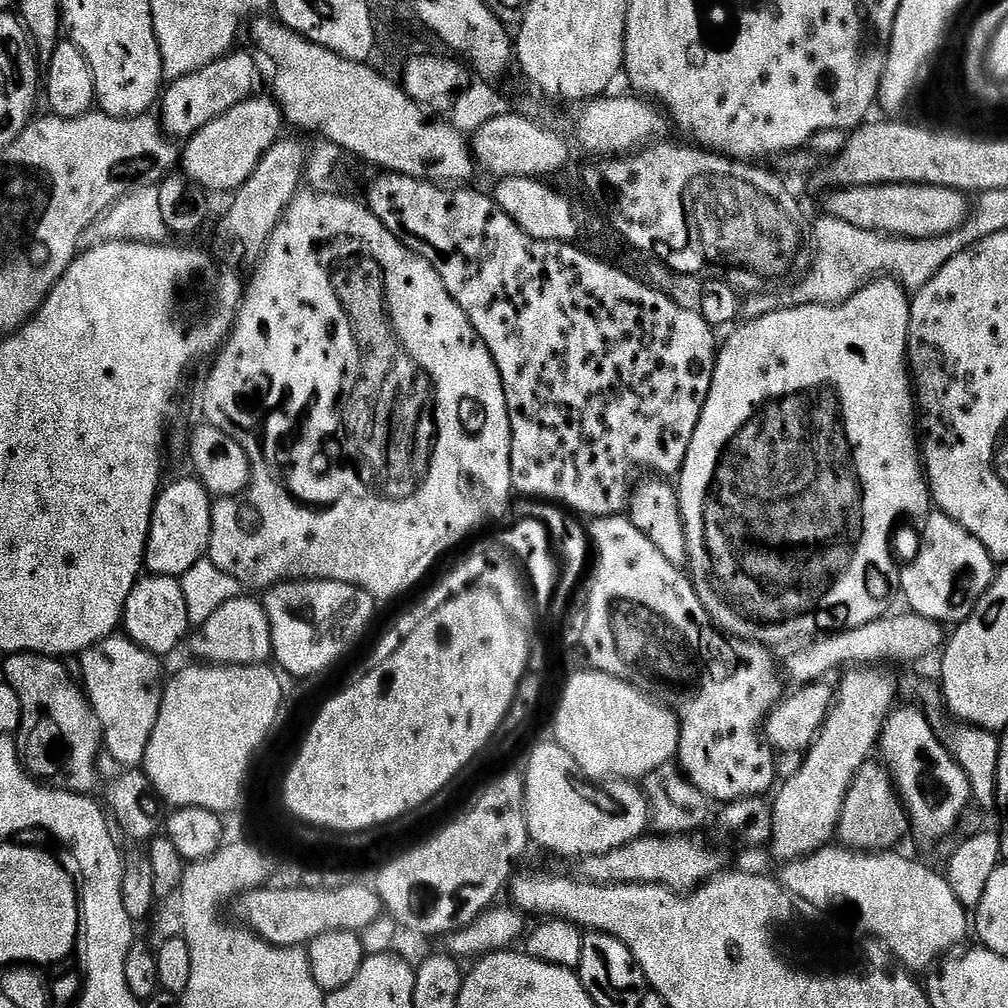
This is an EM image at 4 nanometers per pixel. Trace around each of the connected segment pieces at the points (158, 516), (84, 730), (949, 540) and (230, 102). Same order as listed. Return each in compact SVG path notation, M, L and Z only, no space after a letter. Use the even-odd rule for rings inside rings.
M199 479L176 480L161 487L144 551L144 568L154 576L182 577L194 562L205 559L212 537L213 497Z
M18 652L5 660L3 679L22 698L24 717L14 739L25 769L33 777L56 786L87 789L84 787L96 780L96 759L100 752L102 756L104 731L83 687L74 676L72 681L64 665L67 663L57 657Z
M933 511L923 524L924 533L920 536L916 557L900 568L899 591L902 596L904 592L904 600L915 615L935 620L941 626L961 624L996 579L997 565L986 546L946 513Z
M233 50L226 56L220 56L210 62L210 66L202 66L202 70L194 70L194 74L171 81L163 89L158 119L169 137L192 136L202 130L202 126L214 122L214 118L222 118L226 110L234 110L234 106L244 100L253 99L255 92L252 91L260 80L260 72L256 69L255 58L248 52L240 51Z

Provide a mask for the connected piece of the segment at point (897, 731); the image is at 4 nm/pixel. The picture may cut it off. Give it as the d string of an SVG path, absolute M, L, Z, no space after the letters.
M919 707L900 708L889 712L888 720L880 731L878 756L888 773L892 775L892 782L900 794L900 801L908 812L911 835L916 835L920 840L940 840L960 820L960 815L967 810L972 800L970 782L966 782L966 774L962 766L948 752L948 747L936 736L936 731L924 717Z

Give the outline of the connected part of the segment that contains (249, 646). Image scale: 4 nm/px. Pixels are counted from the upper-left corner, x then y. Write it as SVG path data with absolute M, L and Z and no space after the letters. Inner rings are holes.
M255 595L235 596L191 633L190 644L192 640L192 652L196 655L193 657L197 661L222 664L226 668L251 668L267 665L273 659L270 618L263 603L252 596Z

